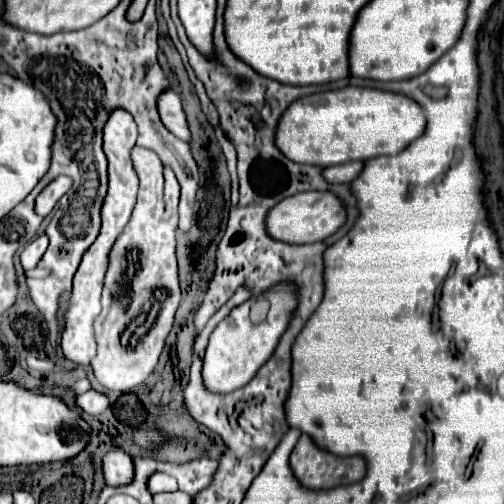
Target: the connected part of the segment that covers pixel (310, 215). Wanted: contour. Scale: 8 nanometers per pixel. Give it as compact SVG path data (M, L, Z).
M302 192L278 202L270 216L266 218L268 234L276 240L284 240L290 244L310 244L322 242L332 236L338 228L346 224L346 206L344 202L332 192Z

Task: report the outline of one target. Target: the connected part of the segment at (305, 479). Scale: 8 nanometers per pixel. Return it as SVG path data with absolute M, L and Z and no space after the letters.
M306 434L300 436L290 456L290 466L300 484L312 490L354 484L366 476L366 460L362 456L334 456Z

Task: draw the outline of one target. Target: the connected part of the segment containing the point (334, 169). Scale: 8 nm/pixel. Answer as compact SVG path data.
M346 162L338 166L330 166L324 170L324 178L328 182L352 182L358 178L358 172L362 172L364 162Z

